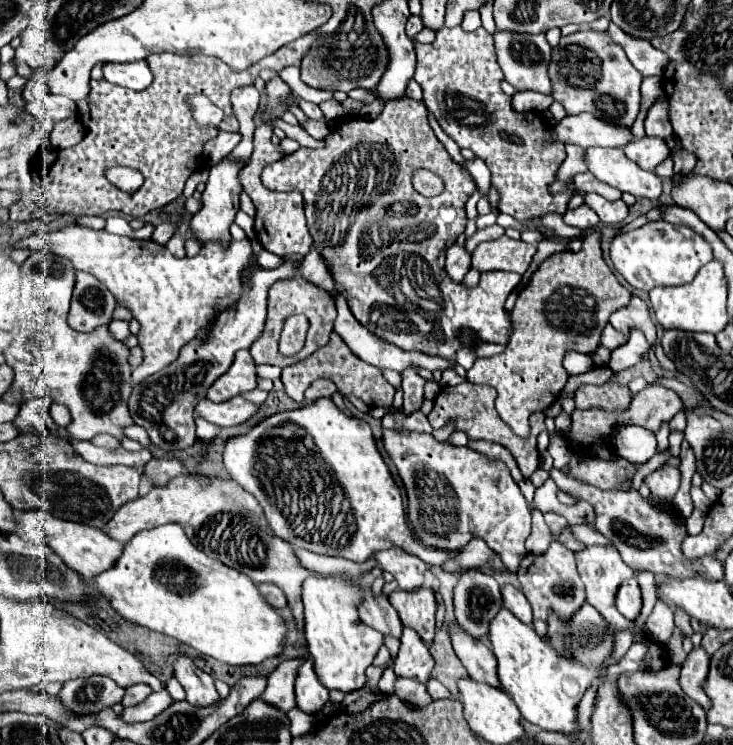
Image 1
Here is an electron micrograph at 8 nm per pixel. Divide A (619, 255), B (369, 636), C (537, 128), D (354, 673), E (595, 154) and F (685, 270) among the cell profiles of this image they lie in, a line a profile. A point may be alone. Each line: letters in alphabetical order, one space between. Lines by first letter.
A F
B D
C
E

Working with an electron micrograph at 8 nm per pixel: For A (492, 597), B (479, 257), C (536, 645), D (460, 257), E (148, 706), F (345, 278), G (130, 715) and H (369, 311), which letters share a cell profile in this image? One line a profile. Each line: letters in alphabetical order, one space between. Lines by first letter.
A
B
C
D
E G
F H

